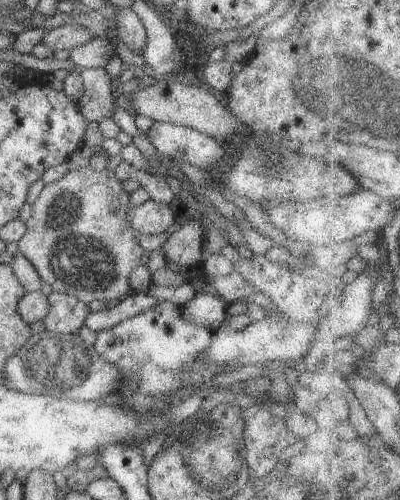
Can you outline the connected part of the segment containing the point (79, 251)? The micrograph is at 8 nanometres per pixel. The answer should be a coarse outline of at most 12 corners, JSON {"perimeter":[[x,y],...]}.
{"perimeter":[[106,168],[31,205],[19,253],[86,304],[131,292],[145,251]]}

